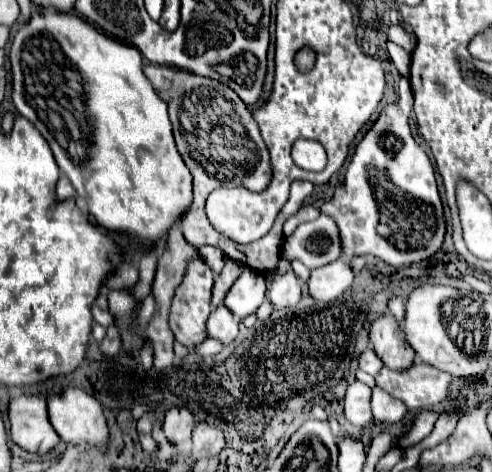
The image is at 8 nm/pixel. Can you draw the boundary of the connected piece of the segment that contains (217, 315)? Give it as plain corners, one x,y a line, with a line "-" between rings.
218,306
210,314
206,322
206,336
220,340
224,346
228,346
238,336
238,320
226,306

